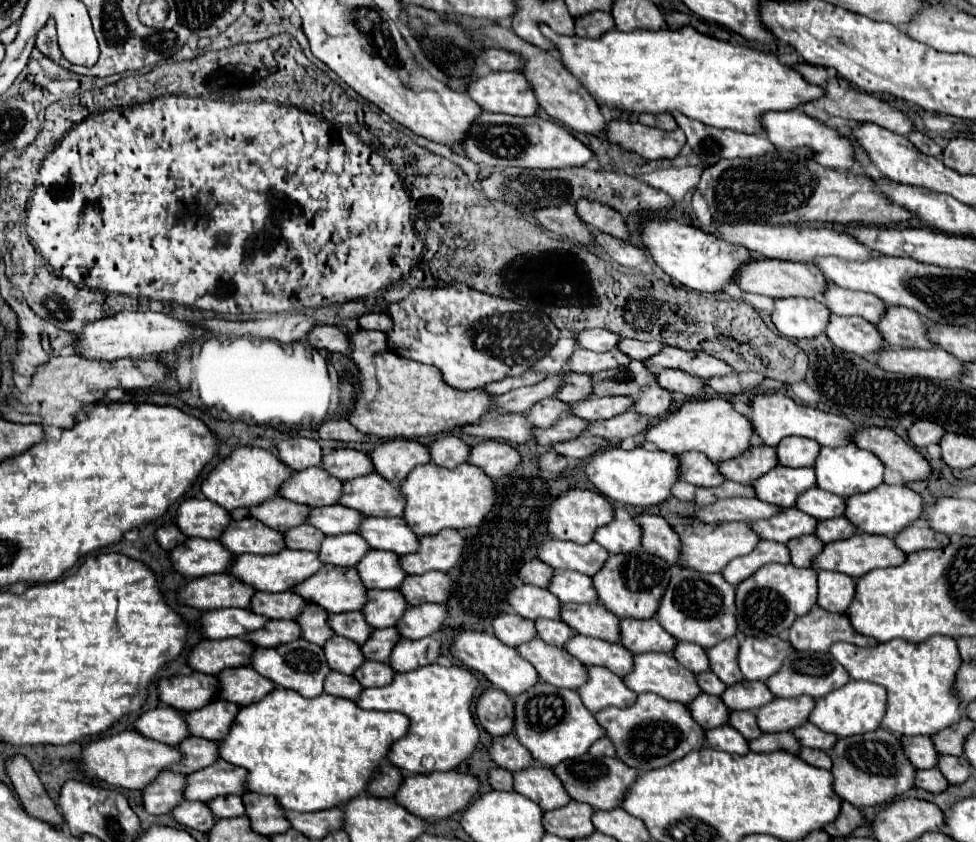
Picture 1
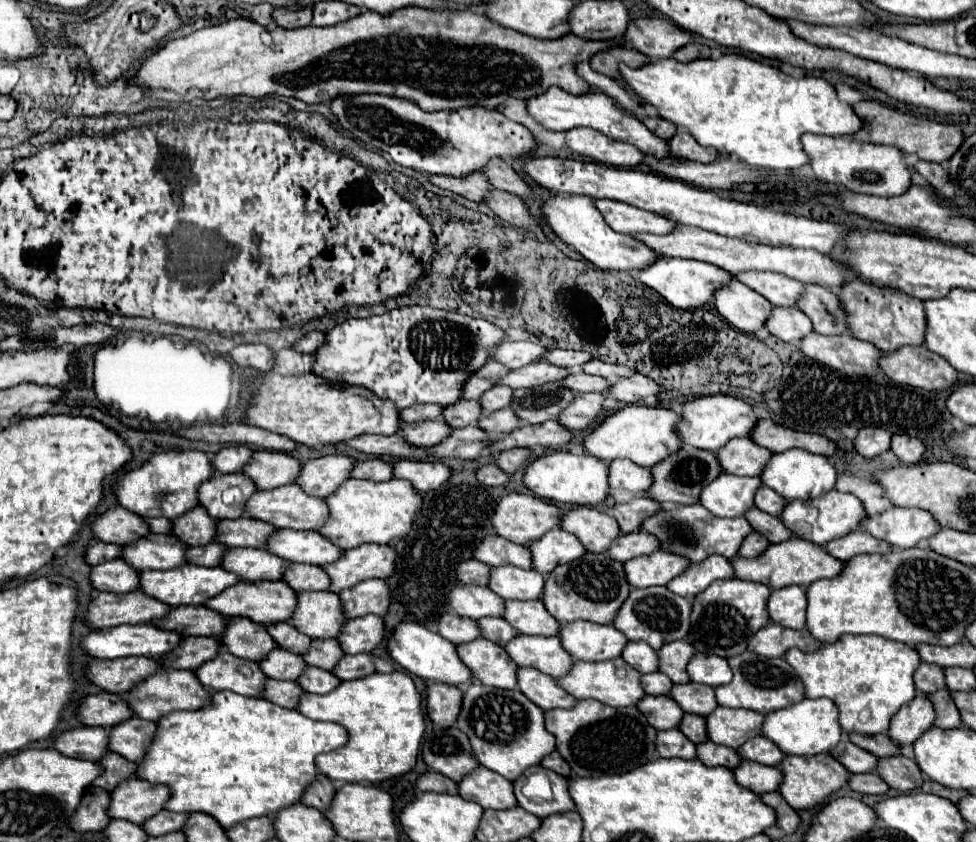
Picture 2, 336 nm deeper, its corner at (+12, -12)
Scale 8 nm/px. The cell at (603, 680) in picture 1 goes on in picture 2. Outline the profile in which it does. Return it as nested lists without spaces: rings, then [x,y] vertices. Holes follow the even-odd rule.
[[[518,668],[518,688],[544,710],[568,710],[574,708],[578,702],[574,696],[564,692],[564,688],[560,688],[552,676],[542,674],[536,668]]]

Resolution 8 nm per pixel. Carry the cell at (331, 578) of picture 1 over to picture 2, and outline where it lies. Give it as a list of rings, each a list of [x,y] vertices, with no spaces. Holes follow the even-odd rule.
[[[284,580],[276,582],[238,582],[236,586],[224,590],[216,598],[210,598],[206,602],[208,608],[218,610],[224,616],[248,616],[254,622],[260,624],[274,624],[274,622],[288,622],[288,616],[292,616],[292,608],[296,608],[296,590],[288,588]]]

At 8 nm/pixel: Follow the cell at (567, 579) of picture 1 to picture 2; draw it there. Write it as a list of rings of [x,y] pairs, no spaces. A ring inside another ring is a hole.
[[[500,566],[492,568],[490,588],[504,600],[540,600],[540,592],[544,592],[544,578],[536,570]]]

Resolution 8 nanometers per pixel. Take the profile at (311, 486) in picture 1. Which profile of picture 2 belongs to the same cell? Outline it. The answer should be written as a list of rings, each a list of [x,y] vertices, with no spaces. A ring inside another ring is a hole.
[[[224,474],[214,476],[212,480],[200,486],[200,504],[216,518],[240,518],[256,484],[244,474]]]

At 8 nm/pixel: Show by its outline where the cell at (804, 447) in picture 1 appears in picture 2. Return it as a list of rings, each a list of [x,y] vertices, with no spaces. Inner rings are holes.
[[[750,438],[730,440],[718,450],[720,466],[734,476],[760,476],[764,464],[772,458],[772,452],[760,448]]]

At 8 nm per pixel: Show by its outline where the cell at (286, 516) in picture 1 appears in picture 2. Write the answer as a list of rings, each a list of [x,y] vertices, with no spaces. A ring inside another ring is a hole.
[[[196,506],[192,512],[186,512],[184,516],[176,518],[172,522],[174,534],[188,546],[200,546],[214,542],[216,536],[216,518],[208,516],[208,512],[202,506]]]

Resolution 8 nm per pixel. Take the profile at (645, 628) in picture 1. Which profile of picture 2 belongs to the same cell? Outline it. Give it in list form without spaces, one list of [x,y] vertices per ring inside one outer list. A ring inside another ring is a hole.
[[[584,620],[562,626],[560,642],[576,660],[584,662],[618,658],[624,650],[624,644],[628,644],[628,640],[624,640],[624,634],[616,632],[616,628]]]

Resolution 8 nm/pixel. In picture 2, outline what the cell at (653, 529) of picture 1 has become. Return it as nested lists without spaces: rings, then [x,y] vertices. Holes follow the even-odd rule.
[[[574,508],[564,514],[562,528],[572,532],[588,552],[608,552],[612,540],[622,536],[616,518],[594,508]]]

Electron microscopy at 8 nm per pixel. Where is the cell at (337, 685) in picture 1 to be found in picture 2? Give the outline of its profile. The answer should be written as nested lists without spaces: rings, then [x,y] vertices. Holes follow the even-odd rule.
[[[268,680],[264,690],[264,698],[282,708],[298,708],[302,694],[304,688],[300,688],[298,682],[284,682],[284,680]]]

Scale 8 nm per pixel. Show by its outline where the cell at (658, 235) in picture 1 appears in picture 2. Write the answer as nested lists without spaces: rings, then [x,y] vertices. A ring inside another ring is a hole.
[[[552,196],[544,202],[544,214],[542,218],[546,224],[562,238],[562,242],[574,246],[586,260],[590,260],[600,270],[632,270],[638,272],[644,268],[644,264],[652,264],[652,260],[660,260],[656,252],[652,252],[646,244],[640,244],[640,240],[612,232],[608,224],[604,224],[604,216],[596,212],[596,206],[590,196]]]

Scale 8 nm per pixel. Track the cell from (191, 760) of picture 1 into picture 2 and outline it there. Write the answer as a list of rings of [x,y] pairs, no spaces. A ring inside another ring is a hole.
[[[108,752],[100,764],[104,766],[104,776],[100,776],[96,780],[96,784],[104,790],[112,790],[116,788],[116,784],[128,780],[132,776],[132,772],[136,772],[136,762],[124,760],[124,756],[116,756],[116,752]]]

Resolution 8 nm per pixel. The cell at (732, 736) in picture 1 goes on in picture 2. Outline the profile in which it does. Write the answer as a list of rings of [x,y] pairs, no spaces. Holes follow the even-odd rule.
[[[680,730],[658,732],[656,750],[662,758],[696,758],[696,746]]]

